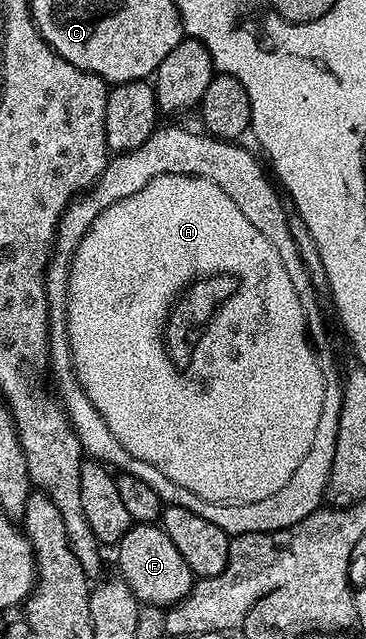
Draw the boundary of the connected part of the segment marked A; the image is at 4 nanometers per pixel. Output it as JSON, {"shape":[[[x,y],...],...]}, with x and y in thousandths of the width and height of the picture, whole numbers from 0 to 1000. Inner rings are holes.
{"shape":[[[456,197],[448,203],[426,200],[372,235],[306,246],[292,255],[287,269],[260,283],[257,291],[213,305],[183,324],[172,343],[161,346],[156,368],[161,388],[205,393],[205,399],[194,404],[194,424],[183,429],[183,466],[150,457],[128,462],[128,474],[139,484],[142,518],[158,520],[180,510],[183,516],[167,518],[161,529],[137,531],[134,579],[137,584],[150,584],[148,609],[169,628],[183,653],[194,657],[194,668],[216,684],[216,693],[227,696],[230,706],[251,718],[317,737],[374,745],[374,751],[396,751],[396,757],[407,757],[407,764],[418,764],[418,770],[429,770],[448,787],[492,792],[516,801],[538,801],[538,808],[560,808],[560,814],[582,814],[582,820],[593,820],[593,826],[604,826],[617,836],[634,839],[680,833],[732,836],[738,829],[790,826],[814,818],[806,811],[740,811],[740,786],[727,784],[751,778],[760,768],[806,746],[809,737],[847,712],[863,679],[872,678],[880,664],[907,653],[910,623],[904,629],[904,617],[893,612],[893,604],[915,609],[929,606],[932,579],[929,574],[915,574],[918,556],[907,549],[904,531],[893,526],[893,510],[883,504],[885,480],[872,479],[872,466],[861,462],[861,441],[850,437],[825,401],[817,399],[817,385],[806,380],[803,369],[795,368],[795,354],[784,349],[784,329],[773,324],[760,300],[740,293],[716,257],[669,230],[653,228],[664,225],[579,216],[574,210],[536,203],[508,203],[500,197]],[[459,246],[484,250],[484,272],[429,274],[380,300],[347,310],[347,297],[358,297],[358,285],[369,285],[369,279],[358,279],[358,260],[402,260],[402,247]],[[691,357],[702,357],[702,363],[713,363],[713,369],[724,369],[724,376],[735,376],[735,382],[757,388],[757,397],[735,397],[735,383],[719,385],[721,376],[691,376]],[[612,423],[626,424],[631,435],[653,440],[653,455],[631,465],[631,473],[620,473],[620,479],[609,479],[609,485],[598,485],[598,498],[577,504],[577,523],[566,523],[566,529],[544,529],[544,541],[533,541],[533,523],[511,523],[511,560],[522,560],[533,573],[511,567],[511,579],[478,579],[478,573],[467,573],[467,560],[456,560],[440,532],[456,498],[456,473],[467,473],[478,455],[489,454],[516,435],[530,435],[533,429],[555,429],[555,424],[596,424],[607,429]]]}

